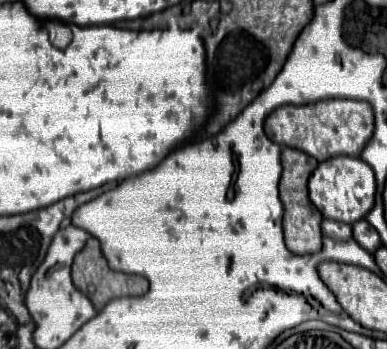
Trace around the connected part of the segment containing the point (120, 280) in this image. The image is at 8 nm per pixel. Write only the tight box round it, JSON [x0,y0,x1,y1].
[72,238,148,310]

